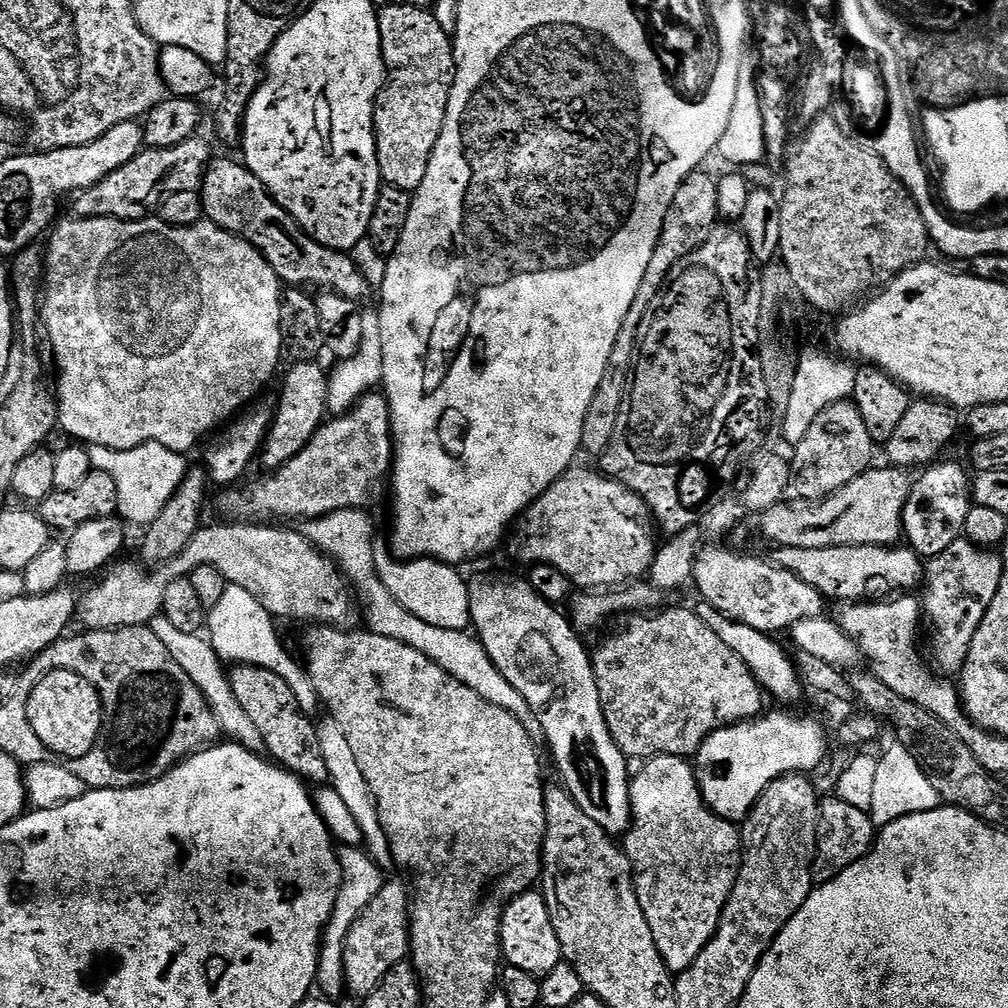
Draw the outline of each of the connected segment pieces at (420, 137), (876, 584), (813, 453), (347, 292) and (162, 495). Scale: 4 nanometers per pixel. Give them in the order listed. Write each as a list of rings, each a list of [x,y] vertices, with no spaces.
[[[395,2],[389,3],[389,8],[379,13],[380,37],[382,38],[382,50],[384,51],[384,67],[386,72],[386,83],[383,92],[380,93],[378,107],[376,109],[376,149],[378,150],[378,162],[380,163],[380,179],[384,184],[389,184],[395,188],[401,188],[407,192],[415,193],[418,186],[422,186],[422,178],[426,178],[426,170],[430,166],[430,158],[434,154],[434,146],[444,129],[446,122],[446,110],[448,109],[448,99],[453,82],[456,81],[456,62],[458,53],[454,47],[453,37],[446,29],[440,25],[440,20],[435,16],[435,11],[418,6],[398,6]]]
[[[802,546],[793,548],[777,547],[771,563],[802,578],[804,582],[814,586],[820,595],[835,602],[875,602],[883,600],[889,594],[908,594],[919,589],[926,580],[926,568],[921,557],[908,546],[826,546],[822,550],[805,550]]]
[[[851,399],[830,406],[818,414],[803,442],[795,445],[794,492],[800,495],[797,497],[804,502],[819,502],[842,490],[842,486],[854,482],[854,478],[873,467],[872,447],[872,431]]]
[[[213,159],[202,181],[202,195],[205,217],[222,230],[232,232],[242,237],[246,243],[253,244],[267,258],[270,266],[285,285],[311,286],[316,290],[337,292],[339,296],[345,296],[357,302],[363,301],[363,296],[370,291],[368,279],[356,265],[355,259],[349,253],[330,250],[322,246],[314,237],[306,234],[306,230],[298,226],[296,219],[268,193],[266,186],[262,186],[260,179],[250,169],[244,167],[239,159]]]
[[[143,444],[130,450],[93,447],[91,454],[93,469],[110,474],[118,482],[123,517],[143,526],[151,526],[164,513],[190,471],[181,453],[161,444]]]

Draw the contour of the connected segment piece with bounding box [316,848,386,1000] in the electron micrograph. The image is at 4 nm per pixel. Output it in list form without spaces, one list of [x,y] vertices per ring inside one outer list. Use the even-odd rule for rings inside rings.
[[[358,848],[343,849],[340,852],[340,865],[343,868],[344,885],[340,888],[339,900],[335,903],[332,917],[324,929],[321,941],[320,966],[317,976],[317,987],[327,999],[334,1000],[346,990],[346,940],[350,938],[356,921],[369,903],[381,892],[386,883],[377,864]]]

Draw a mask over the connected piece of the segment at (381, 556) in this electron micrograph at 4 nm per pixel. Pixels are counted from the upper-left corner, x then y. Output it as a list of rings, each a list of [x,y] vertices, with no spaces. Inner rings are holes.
[[[377,551],[376,573],[380,580],[394,594],[396,601],[410,614],[422,618],[422,622],[430,622],[430,626],[438,626],[442,630],[465,631],[472,622],[472,599],[469,596],[470,584],[459,576],[457,569],[451,564],[441,564],[439,560],[421,558],[409,560],[397,558],[391,551]]]

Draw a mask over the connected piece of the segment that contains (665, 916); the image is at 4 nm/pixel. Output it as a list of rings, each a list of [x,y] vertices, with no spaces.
[[[653,756],[647,761],[648,764],[640,772],[640,777],[635,777],[632,783],[632,799],[634,801],[634,819],[632,827],[627,833],[626,851],[628,858],[632,862],[632,871],[636,881],[636,893],[646,914],[646,922],[650,922],[650,930],[654,934],[654,942],[666,962],[669,972],[679,974],[690,968],[702,950],[716,936],[716,931],[720,928],[720,919],[724,913],[724,908],[728,905],[728,900],[732,896],[732,891],[736,886],[736,879],[740,876],[740,866],[744,862],[745,845],[742,843],[742,832],[731,820],[724,820],[717,812],[713,812],[704,800],[704,795],[700,789],[700,777],[693,765],[683,756]]]

